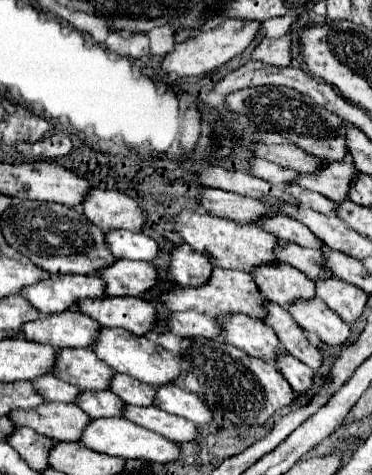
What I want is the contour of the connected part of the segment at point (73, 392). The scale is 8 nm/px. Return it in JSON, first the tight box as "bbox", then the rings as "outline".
{"bbox":[32,375,80,403],"outline":[[[42,375],[38,381],[32,381],[32,385],[40,391],[40,395],[46,401],[64,401],[64,403],[74,403],[80,395],[80,389],[64,383],[62,379],[56,379],[54,375]]]}

